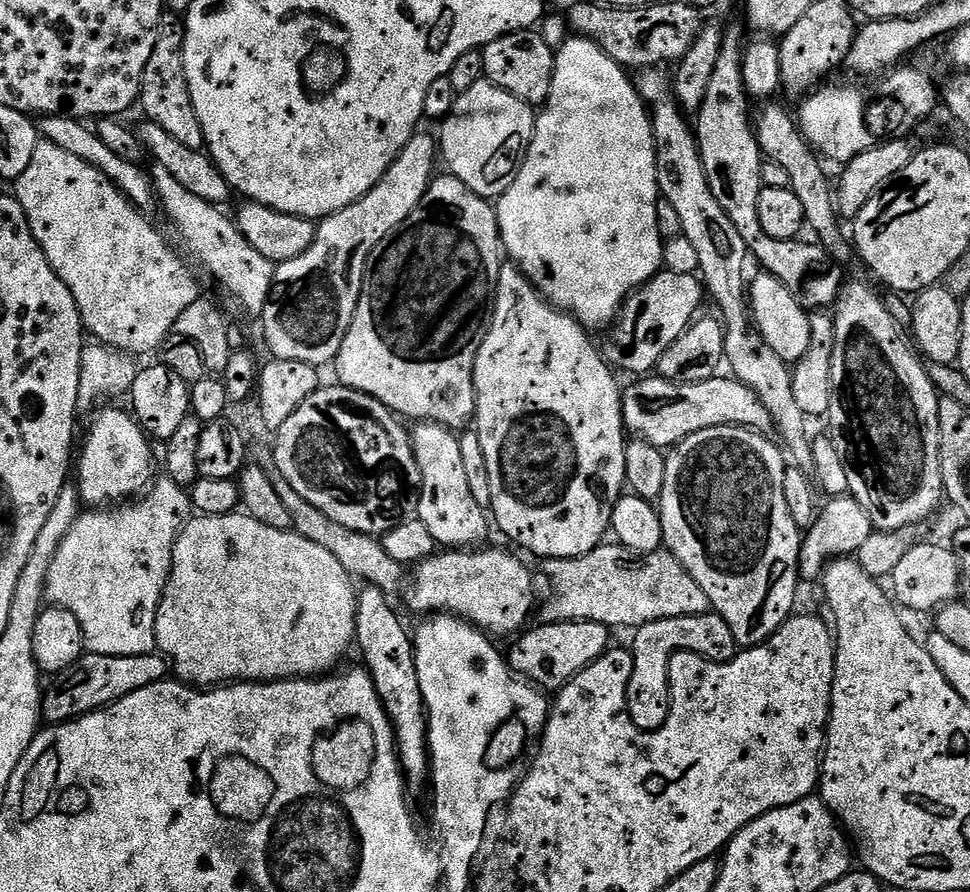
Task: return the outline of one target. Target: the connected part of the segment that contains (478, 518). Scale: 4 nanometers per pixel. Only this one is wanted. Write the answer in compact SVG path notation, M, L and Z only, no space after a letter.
M420 422L411 429L412 453L416 456L420 472L420 507L418 519L426 522L430 534L434 534L437 545L448 550L468 550L485 543L490 528L490 516L474 498L470 481L466 478L466 467L462 464L462 453L457 433L440 424Z

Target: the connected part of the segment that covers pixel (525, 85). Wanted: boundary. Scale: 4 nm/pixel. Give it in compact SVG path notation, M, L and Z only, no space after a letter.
M536 30L511 32L494 42L484 45L484 75L502 90L514 94L533 106L543 106L552 95L552 79L556 65L556 52L547 45Z

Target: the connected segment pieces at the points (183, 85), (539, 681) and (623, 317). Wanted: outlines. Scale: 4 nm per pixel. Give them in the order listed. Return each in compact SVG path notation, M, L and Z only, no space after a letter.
M165 23L160 30L160 37L154 46L154 54L150 54L150 62L146 62L146 70L142 74L140 83L139 107L144 107L144 112L151 123L162 126L162 130L167 130L182 146L190 146L190 150L201 150L205 147L202 126L198 122L198 114L194 110L194 102L190 98L190 86L186 82L186 62L184 61L184 25L183 23Z
M560 620L556 624L540 622L537 625L537 628L529 627L521 631L511 641L512 649L507 649L506 659L516 675L523 676L541 690L563 688L582 670L586 670L586 666L590 666L599 656L604 655L610 647L610 629L598 622Z
M667 270L660 271L657 276L646 281L624 301L620 315L616 317L614 327L611 329L612 337L602 344L604 359L616 370L622 368L626 372L640 372L636 374L651 373L657 367L662 354L666 354L666 350L670 350L670 346L674 346L679 336L692 325L693 320L697 319L701 311L699 310L700 303L703 300L706 300L706 289L699 275L691 276L690 274L674 274Z

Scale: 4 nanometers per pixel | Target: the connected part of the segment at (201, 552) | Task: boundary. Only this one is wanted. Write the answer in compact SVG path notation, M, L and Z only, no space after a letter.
M239 511L231 512L225 516L196 514L180 531L180 536L172 551L172 569L168 575L168 585L164 587L156 615L156 647L159 655L168 661L177 681L201 690L237 682L319 678L331 673L337 667L335 664L347 654L348 647L350 649L353 647L356 639L357 591L358 588L353 577L349 576L342 566L342 562L338 562L338 558L334 558L334 554L330 554L327 550L322 550L322 546L310 542L310 538L302 538L295 530L278 530L274 526L266 526L254 519L253 516L241 514Z

